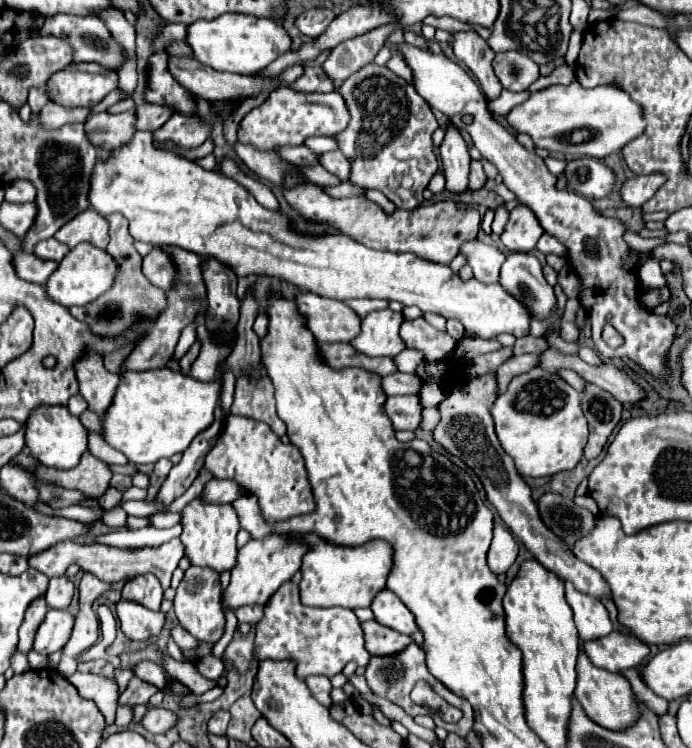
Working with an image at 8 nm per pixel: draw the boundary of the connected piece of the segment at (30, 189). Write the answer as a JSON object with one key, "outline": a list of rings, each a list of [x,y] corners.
{"outline":[[[17,180],[5,188],[5,200],[13,204],[25,204],[35,200],[35,186],[29,180]]]}

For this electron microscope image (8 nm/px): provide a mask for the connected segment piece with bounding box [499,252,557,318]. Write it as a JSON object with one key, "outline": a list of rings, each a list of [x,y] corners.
{"outline":[[[509,254],[501,266],[499,284],[511,294],[517,294],[521,302],[529,302],[537,310],[537,318],[547,318],[557,304],[553,288],[543,278],[539,260],[531,254]]]}

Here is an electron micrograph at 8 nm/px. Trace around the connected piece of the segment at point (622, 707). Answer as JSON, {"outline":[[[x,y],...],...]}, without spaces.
{"outline":[[[581,648],[579,654],[579,662],[577,662],[577,690],[575,690],[575,698],[581,702],[581,708],[585,710],[585,714],[599,726],[607,728],[607,730],[615,730],[615,732],[623,732],[631,726],[635,726],[635,722],[641,716],[639,704],[635,700],[635,694],[631,690],[631,684],[613,672],[595,668],[589,658],[585,658],[585,652]]]}

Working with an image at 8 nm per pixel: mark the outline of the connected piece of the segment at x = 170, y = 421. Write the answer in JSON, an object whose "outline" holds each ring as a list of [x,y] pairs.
{"outline":[[[169,368],[129,372],[121,376],[113,402],[101,416],[103,440],[137,466],[171,458],[177,452],[185,452],[191,440],[211,426],[219,396],[219,382],[197,382]]]}

